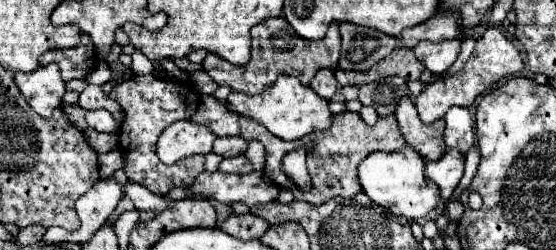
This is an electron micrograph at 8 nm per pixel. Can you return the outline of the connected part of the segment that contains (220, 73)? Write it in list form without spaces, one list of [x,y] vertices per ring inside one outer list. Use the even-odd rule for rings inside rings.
[[[274,17],[274,19],[266,19],[264,23],[252,29],[252,59],[248,61],[248,65],[234,67],[232,63],[220,59],[218,55],[208,53],[202,63],[202,69],[218,85],[226,85],[238,93],[256,95],[256,93],[262,93],[266,87],[274,85],[278,75],[294,75],[300,79],[302,85],[310,85],[310,81],[320,69],[324,67],[334,69],[338,65],[338,57],[340,57],[340,33],[336,23],[330,25],[328,35],[322,41],[308,41],[298,37],[286,19]]]

